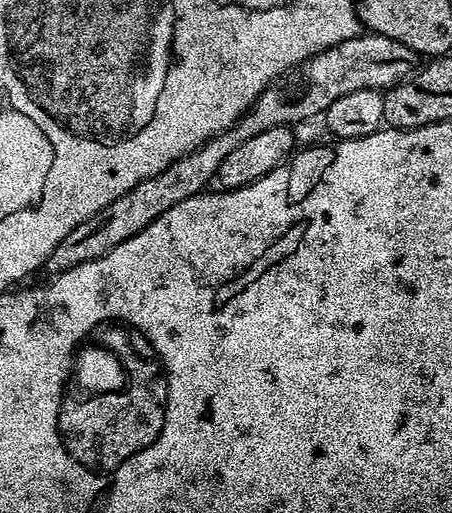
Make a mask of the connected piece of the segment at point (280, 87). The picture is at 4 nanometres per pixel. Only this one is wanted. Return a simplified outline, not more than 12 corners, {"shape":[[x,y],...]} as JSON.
{"shape":[[360,33],[274,80],[222,135],[65,233],[54,277],[105,257],[200,194],[265,129],[322,116],[357,89],[386,91],[417,53]]}

